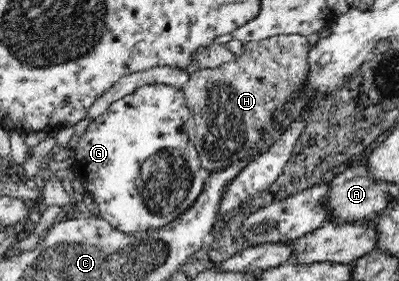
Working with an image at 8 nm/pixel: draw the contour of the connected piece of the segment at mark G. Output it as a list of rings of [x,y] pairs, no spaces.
[[[155,83],[116,100],[88,126],[74,148],[74,174],[99,204],[101,219],[125,234],[143,233],[169,224],[197,200],[207,184],[208,170],[200,165],[198,150],[184,131],[189,116],[182,89]]]

